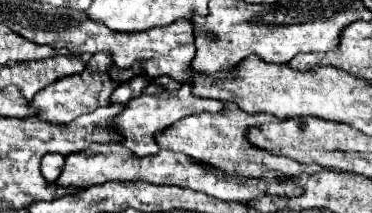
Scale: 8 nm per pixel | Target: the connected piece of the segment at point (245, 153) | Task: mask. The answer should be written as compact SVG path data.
M224 104L224 108L220 112L190 114L186 118L182 118L180 122L176 122L174 126L166 128L164 132L156 134L154 138L160 148L188 154L200 162L216 166L216 168L224 170L226 174L234 174L234 176L256 176L256 174L262 176L266 172L282 172L282 174L292 176L292 174L322 170L316 164L306 166L306 164L298 164L298 162L284 158L284 156L258 158L258 150L254 150L254 146L246 140L246 130L250 126L258 126L258 114L248 114L248 112L240 110L236 104Z

